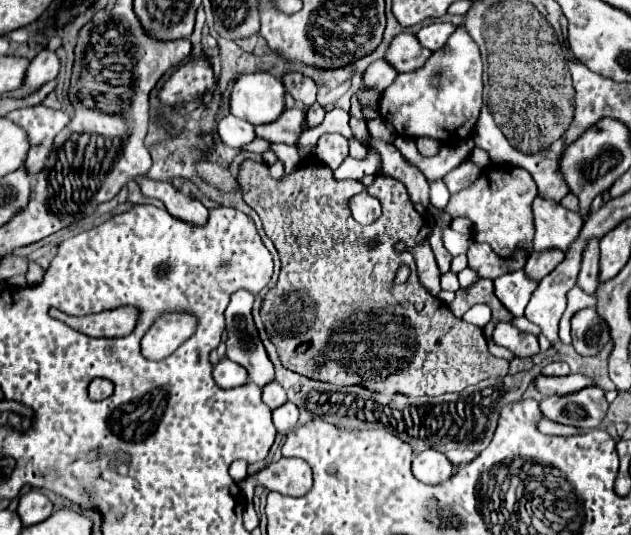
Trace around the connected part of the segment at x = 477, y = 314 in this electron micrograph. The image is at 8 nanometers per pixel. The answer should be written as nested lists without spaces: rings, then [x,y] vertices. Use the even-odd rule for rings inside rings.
[[[476,304],[472,306],[466,314],[464,314],[464,320],[470,322],[470,324],[476,324],[480,328],[484,328],[488,322],[490,322],[490,308],[486,304]]]

